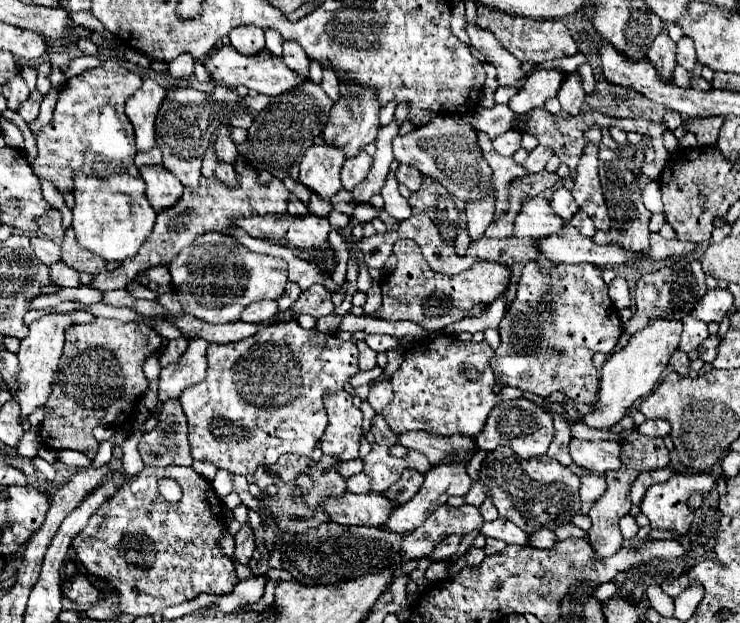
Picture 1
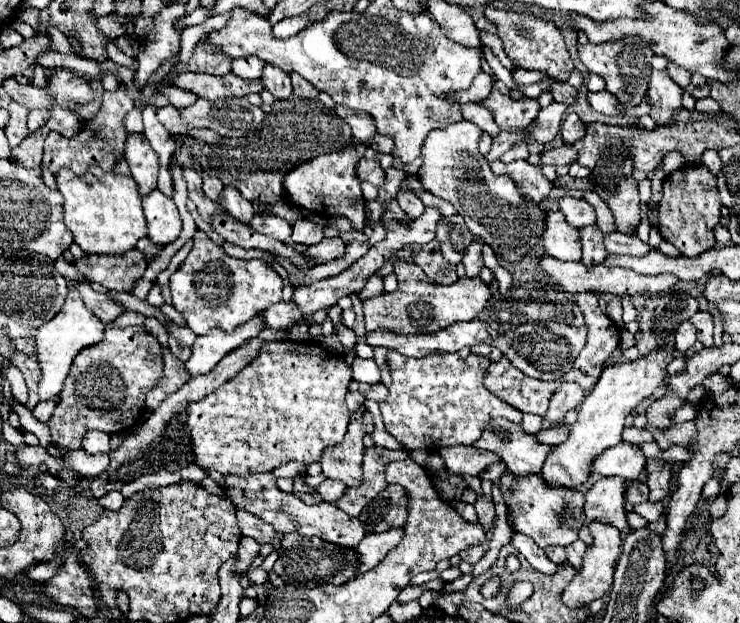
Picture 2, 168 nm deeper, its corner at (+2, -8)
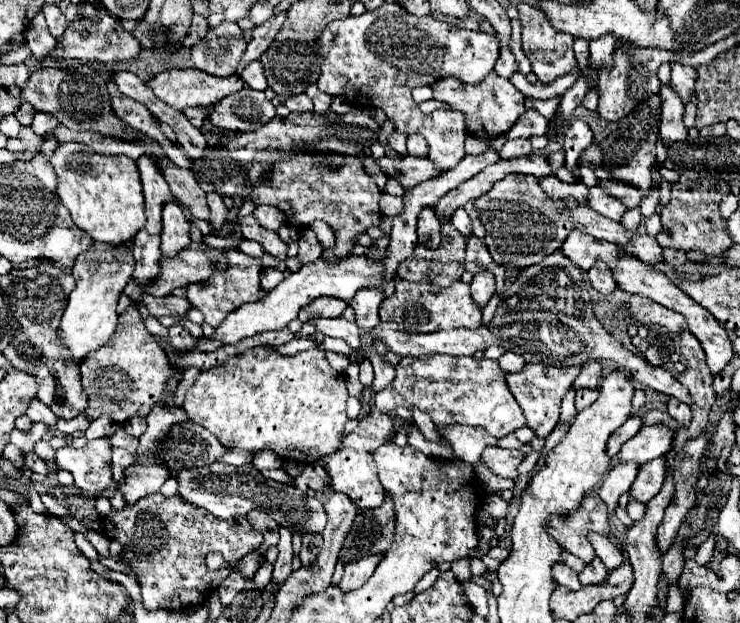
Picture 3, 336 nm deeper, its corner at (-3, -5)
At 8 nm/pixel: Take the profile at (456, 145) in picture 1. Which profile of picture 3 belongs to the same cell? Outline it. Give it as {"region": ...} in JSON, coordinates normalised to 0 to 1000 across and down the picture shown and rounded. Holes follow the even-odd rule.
{"region":[[[684,281],[641,326],[646,332],[649,355],[657,368],[654,390],[659,393],[659,403],[668,413],[668,419],[681,432],[708,432],[714,425],[730,422],[738,409],[757,400],[757,393],[762,390],[762,384],[773,368],[784,368],[786,374],[803,377],[805,384],[834,392],[841,400],[851,403],[854,409],[859,409],[865,419],[873,419],[876,425],[892,425],[897,419],[895,396],[886,390],[884,380],[873,374],[870,377],[853,374],[839,358],[824,355],[795,332],[778,332],[773,339],[757,335],[757,329],[749,326],[732,307],[724,284]],[[662,371],[670,377],[662,377]]]}

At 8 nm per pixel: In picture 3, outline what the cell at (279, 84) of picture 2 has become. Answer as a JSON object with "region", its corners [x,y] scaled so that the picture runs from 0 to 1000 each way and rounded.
{"region":[[[414,149],[389,156],[389,159],[386,159],[386,172],[389,172],[395,181],[422,181],[422,178],[424,178],[422,162],[419,162],[419,156],[416,156]]]}

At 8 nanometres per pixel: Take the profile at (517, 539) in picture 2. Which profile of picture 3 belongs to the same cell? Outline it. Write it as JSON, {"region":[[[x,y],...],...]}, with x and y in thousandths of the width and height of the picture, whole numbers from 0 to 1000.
{"region":[[[762,904],[749,907],[749,929],[754,933],[754,939],[762,939],[762,942],[768,942],[768,945],[773,945],[773,949],[786,945],[786,939],[784,939],[784,933],[781,933],[781,920],[776,920],[776,917],[773,917],[770,910],[765,910]]]}

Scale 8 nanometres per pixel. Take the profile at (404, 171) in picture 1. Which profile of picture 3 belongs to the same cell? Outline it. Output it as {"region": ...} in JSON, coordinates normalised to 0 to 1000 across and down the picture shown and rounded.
{"region":[[[570,335],[568,348],[565,348],[568,393],[589,400],[595,393],[595,364],[597,364],[597,358],[592,355],[592,348],[586,348],[586,342],[581,342],[581,335]]]}

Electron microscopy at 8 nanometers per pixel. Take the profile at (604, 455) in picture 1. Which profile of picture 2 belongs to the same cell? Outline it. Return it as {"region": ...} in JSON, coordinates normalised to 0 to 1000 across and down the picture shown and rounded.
{"region":[[[839,709],[828,719],[812,726],[796,754],[809,764],[839,764],[845,770],[858,770],[872,748],[872,732],[866,729],[864,716]]]}

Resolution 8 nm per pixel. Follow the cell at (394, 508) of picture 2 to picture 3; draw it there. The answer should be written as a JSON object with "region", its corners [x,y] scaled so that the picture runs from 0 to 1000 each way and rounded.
{"region":[[[500,820],[486,823],[478,833],[473,856],[468,859],[468,868],[459,881],[457,900],[462,907],[468,907],[476,897],[511,891],[511,888],[519,891],[530,875],[530,862],[532,862],[530,856],[532,856],[532,836],[527,836],[527,843],[516,846],[503,833]]]}

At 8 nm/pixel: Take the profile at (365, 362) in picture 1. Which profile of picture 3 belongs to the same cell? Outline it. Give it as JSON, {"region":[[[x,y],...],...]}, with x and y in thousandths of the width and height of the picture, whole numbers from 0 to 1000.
{"region":[[[492,576],[492,579],[486,583],[486,612],[489,612],[489,618],[495,618],[495,621],[500,621],[503,612],[505,612],[505,596],[503,596],[503,586],[500,586],[497,576]]]}

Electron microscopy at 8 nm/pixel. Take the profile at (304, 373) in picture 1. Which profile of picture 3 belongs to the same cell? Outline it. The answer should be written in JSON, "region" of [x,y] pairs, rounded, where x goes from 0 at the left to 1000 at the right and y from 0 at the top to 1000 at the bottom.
{"region":[[[343,557],[276,596],[251,628],[246,653],[257,676],[292,698],[305,721],[370,724],[384,740],[416,746],[459,714],[459,695],[470,676],[468,640],[465,602],[446,589],[438,563],[416,560],[389,573]]]}

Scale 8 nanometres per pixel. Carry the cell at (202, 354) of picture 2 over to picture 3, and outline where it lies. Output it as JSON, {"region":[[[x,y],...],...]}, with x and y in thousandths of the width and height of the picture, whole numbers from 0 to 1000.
{"region":[[[476,409],[468,416],[462,425],[435,425],[435,416],[430,416],[422,425],[411,425],[405,435],[395,438],[389,448],[384,448],[373,464],[368,464],[357,480],[327,490],[327,496],[319,496],[305,509],[305,515],[292,525],[292,535],[286,544],[300,547],[303,554],[316,554],[330,541],[341,541],[354,531],[370,531],[370,528],[384,528],[389,515],[400,512],[405,496],[424,483],[427,477],[457,477],[473,485],[481,467],[492,461],[508,461],[519,448],[519,422],[516,416],[505,416],[500,409]]]}

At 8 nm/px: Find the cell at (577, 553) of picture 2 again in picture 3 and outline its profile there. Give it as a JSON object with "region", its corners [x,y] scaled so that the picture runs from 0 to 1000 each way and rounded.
{"region":[[[803,897],[792,913],[784,920],[784,936],[786,939],[814,939],[822,926],[822,917],[811,897]]]}

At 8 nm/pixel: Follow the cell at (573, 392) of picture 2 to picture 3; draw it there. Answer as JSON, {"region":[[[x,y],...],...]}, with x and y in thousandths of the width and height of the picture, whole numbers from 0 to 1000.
{"region":[[[795,579],[789,583],[784,602],[778,605],[778,624],[786,624],[786,621],[805,621],[808,612],[814,605],[814,586],[808,579]]]}

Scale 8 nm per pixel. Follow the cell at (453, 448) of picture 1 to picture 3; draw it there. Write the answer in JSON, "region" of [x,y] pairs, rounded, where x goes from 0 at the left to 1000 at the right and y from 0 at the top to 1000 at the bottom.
{"region":[[[657,717],[651,740],[676,766],[700,769],[700,746],[708,740],[708,727],[700,721],[678,721],[678,717]]]}

